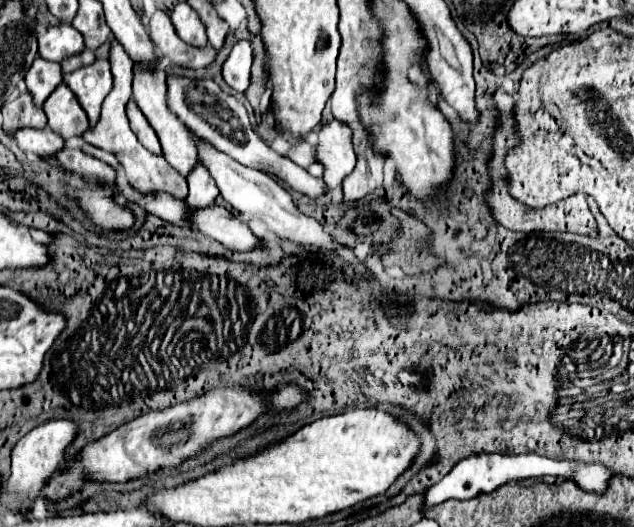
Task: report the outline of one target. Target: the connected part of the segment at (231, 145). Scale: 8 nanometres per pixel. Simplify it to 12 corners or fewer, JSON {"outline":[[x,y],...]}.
{"outline":[[171,75],[167,105],[241,165],[319,199],[329,191],[253,131],[215,81]]}

